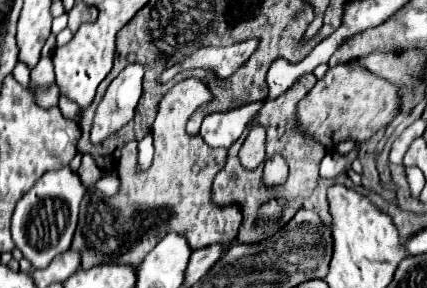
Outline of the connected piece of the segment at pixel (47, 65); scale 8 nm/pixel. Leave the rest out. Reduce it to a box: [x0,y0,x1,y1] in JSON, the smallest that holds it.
[31,58,55,90]

